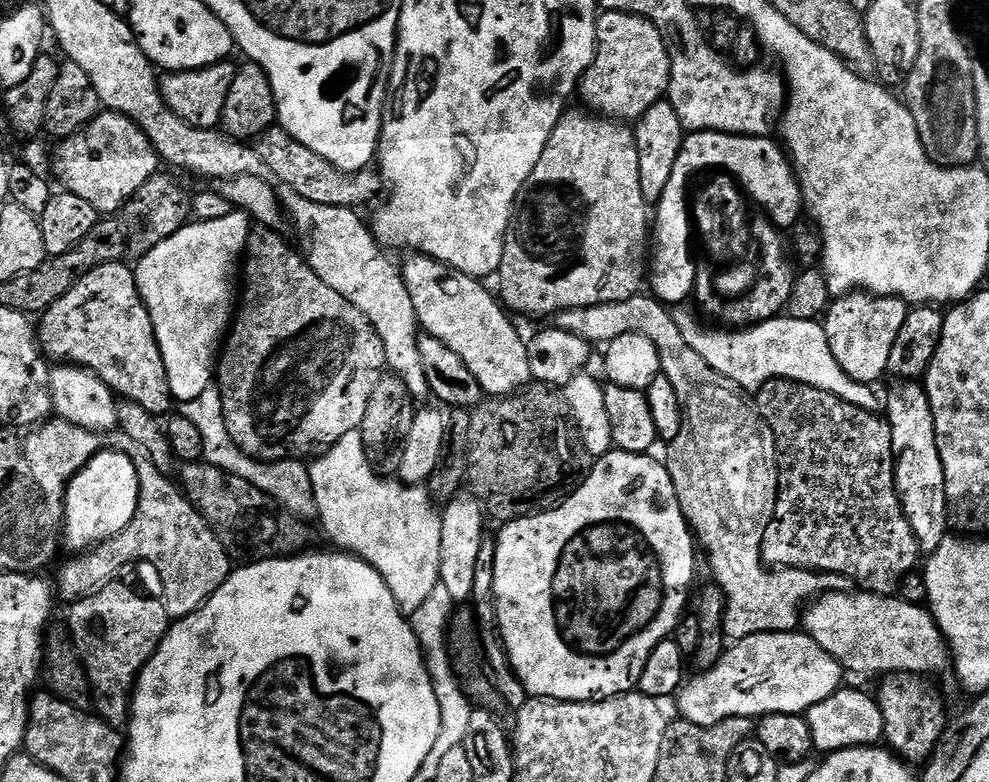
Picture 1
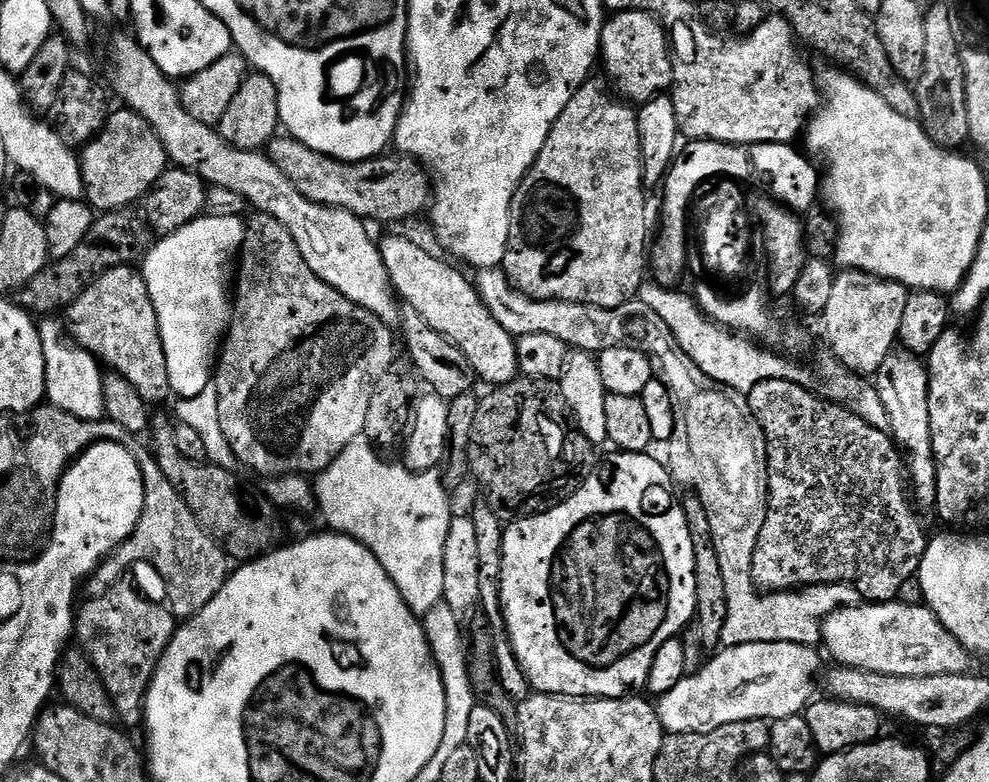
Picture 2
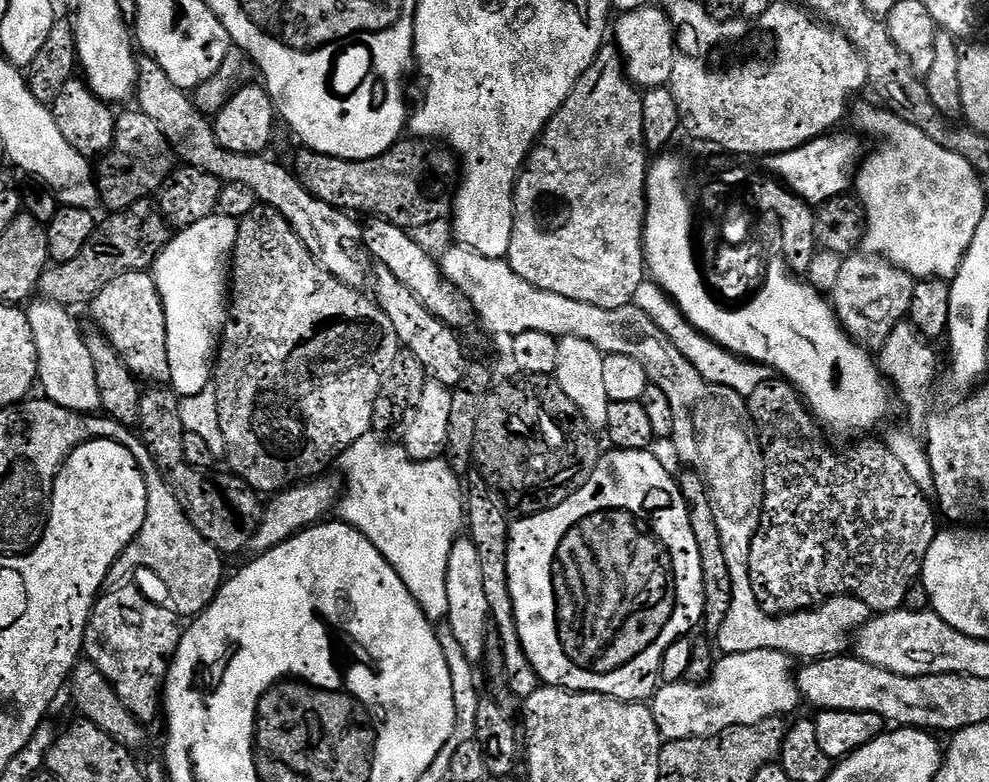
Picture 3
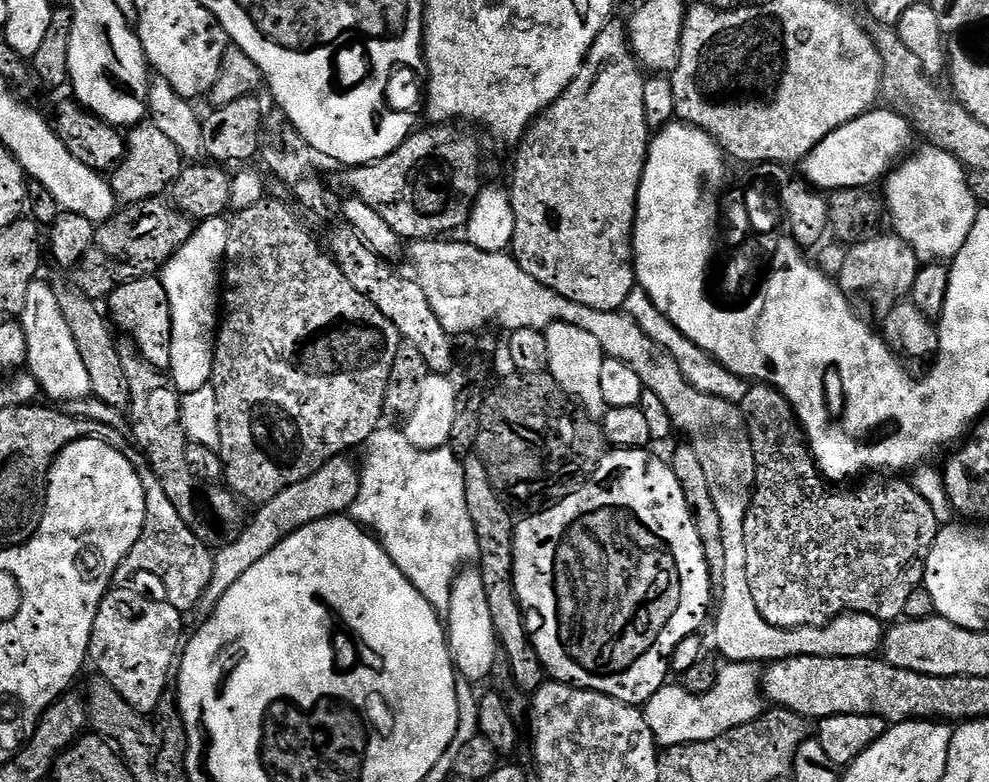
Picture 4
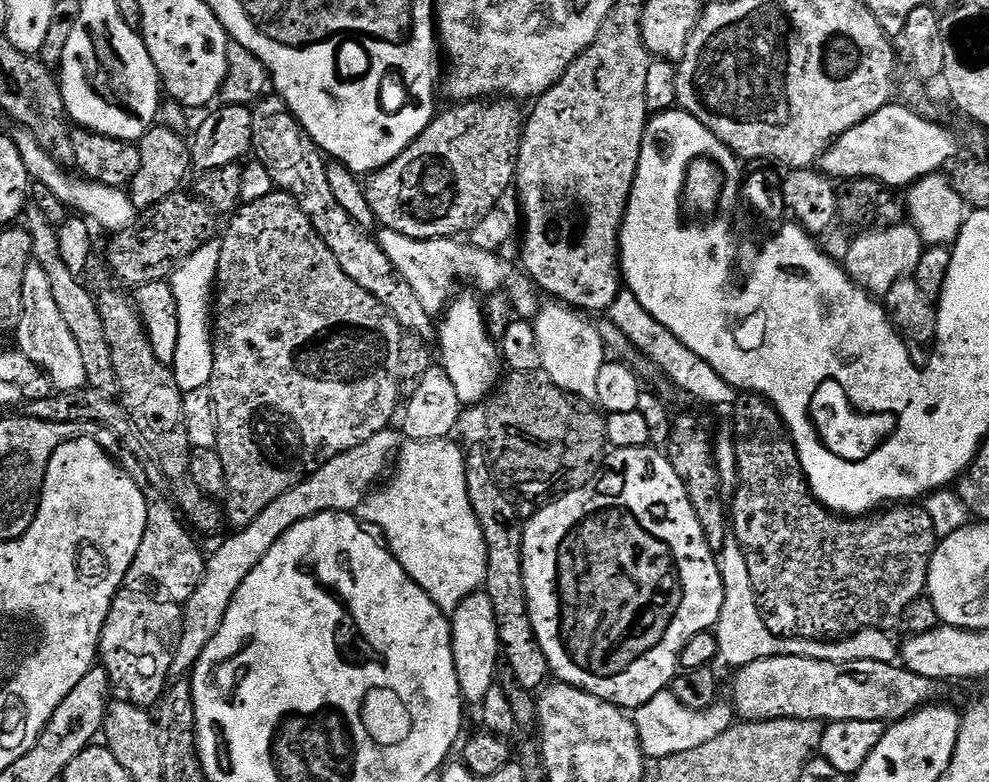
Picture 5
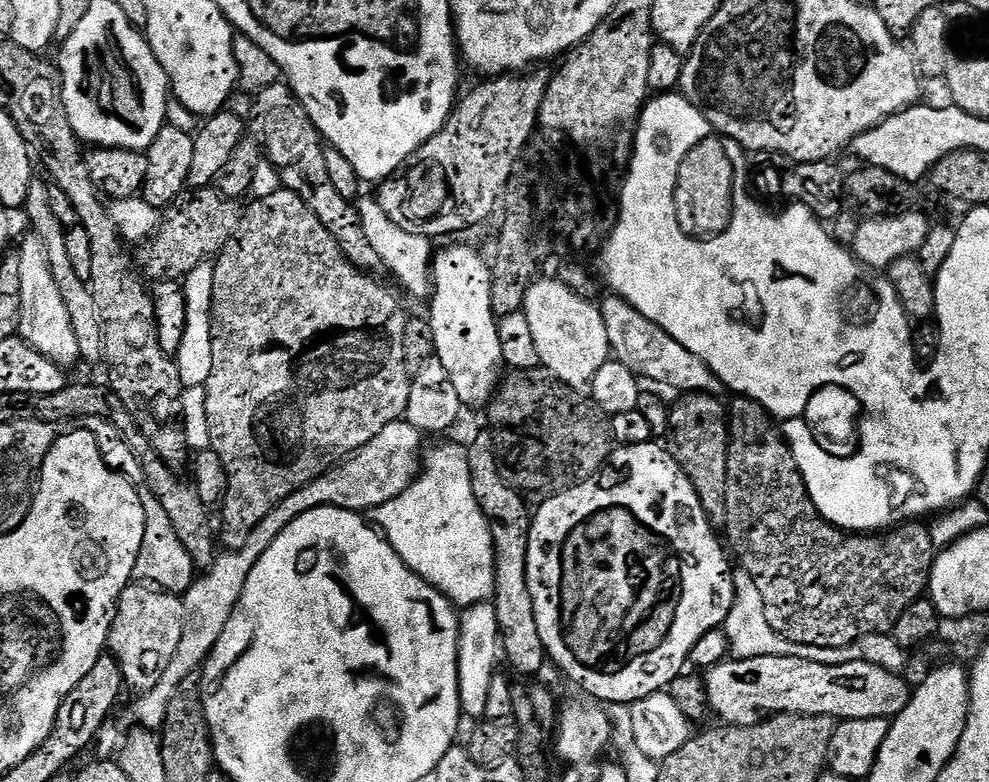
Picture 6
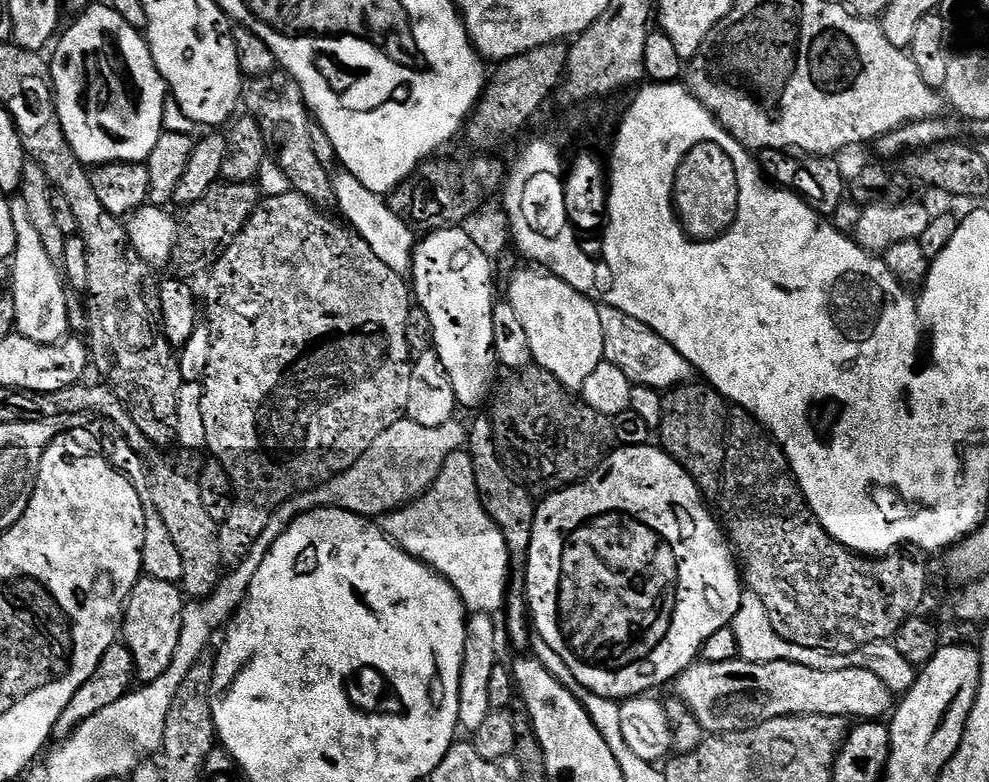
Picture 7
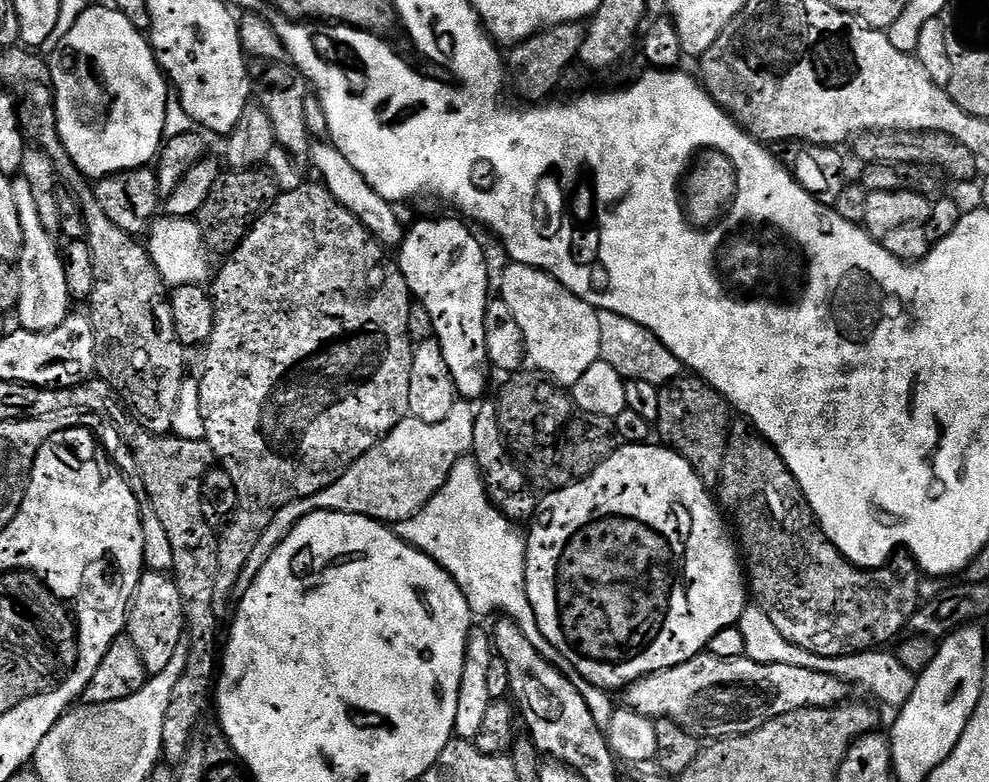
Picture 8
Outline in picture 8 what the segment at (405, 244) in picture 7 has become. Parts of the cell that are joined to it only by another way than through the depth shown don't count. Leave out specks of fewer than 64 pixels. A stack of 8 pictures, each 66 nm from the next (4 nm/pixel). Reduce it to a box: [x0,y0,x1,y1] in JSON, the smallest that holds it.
[306,142,406,246]

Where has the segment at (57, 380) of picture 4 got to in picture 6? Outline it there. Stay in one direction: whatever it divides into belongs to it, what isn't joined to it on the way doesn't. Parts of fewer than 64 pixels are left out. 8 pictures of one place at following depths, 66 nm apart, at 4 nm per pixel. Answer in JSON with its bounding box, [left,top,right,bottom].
[18,234,82,370]

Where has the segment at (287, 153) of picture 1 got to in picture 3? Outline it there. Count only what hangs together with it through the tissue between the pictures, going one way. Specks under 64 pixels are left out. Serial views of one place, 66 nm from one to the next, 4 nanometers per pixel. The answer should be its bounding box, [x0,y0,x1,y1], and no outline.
[294,138,454,230]

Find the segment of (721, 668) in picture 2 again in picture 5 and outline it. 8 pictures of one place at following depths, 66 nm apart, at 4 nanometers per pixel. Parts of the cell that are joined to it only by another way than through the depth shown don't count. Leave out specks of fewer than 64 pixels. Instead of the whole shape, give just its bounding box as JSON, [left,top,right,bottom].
[634,690,734,762]

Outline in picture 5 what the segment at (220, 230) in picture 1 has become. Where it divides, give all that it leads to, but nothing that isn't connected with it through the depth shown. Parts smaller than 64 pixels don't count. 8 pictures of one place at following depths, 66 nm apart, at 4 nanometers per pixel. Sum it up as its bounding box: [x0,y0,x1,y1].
[170,243,220,394]

